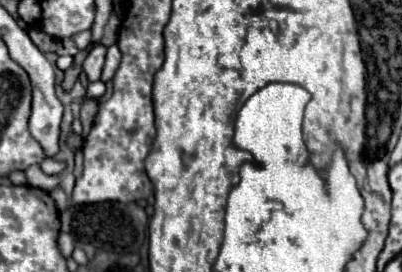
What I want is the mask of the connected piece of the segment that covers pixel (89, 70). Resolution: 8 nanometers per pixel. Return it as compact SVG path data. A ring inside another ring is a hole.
M101 43L95 45L95 47L89 51L89 55L87 55L85 63L83 63L83 69L85 69L89 81L99 81L101 69L103 69L103 63L105 63L105 53L107 53L107 47L101 45Z

